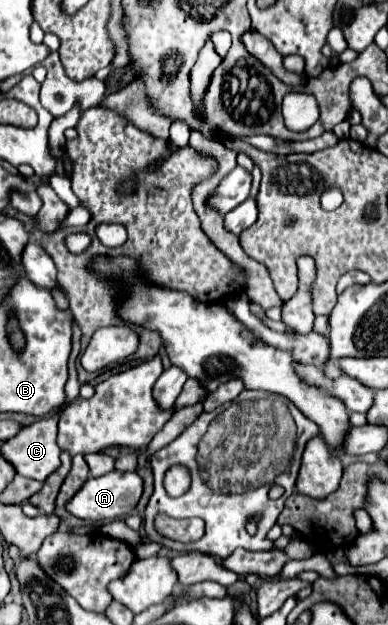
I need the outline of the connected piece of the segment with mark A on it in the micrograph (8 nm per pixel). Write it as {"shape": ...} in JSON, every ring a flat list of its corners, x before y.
{"shape":[[113,470,105,476,99,478,89,478,89,482,85,482,81,486,81,490,65,504,65,510,69,514,73,514,79,520,89,520,89,522,109,522,109,520,119,520,125,518,127,514,133,512,133,508,137,506,139,498,143,492,143,480,139,478,137,472,119,472]]}

